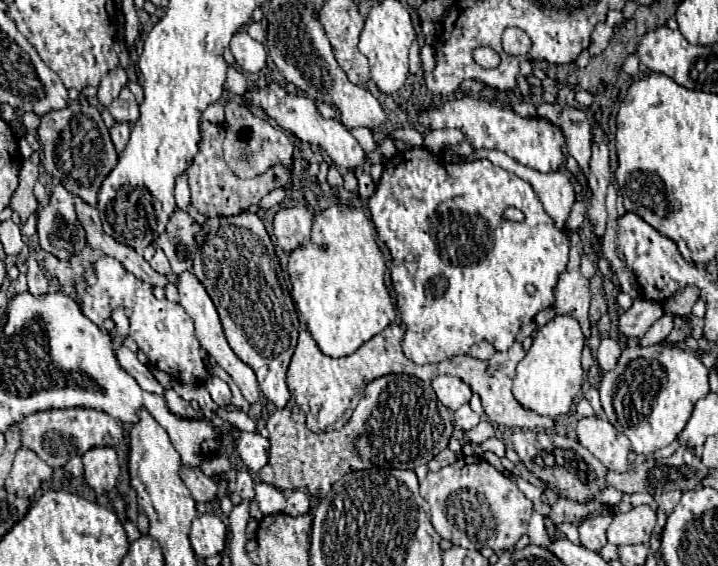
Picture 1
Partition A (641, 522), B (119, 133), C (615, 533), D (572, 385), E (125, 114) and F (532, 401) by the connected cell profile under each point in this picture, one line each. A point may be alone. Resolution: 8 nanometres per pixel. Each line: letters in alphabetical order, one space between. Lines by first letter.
A C
B
D F
E

